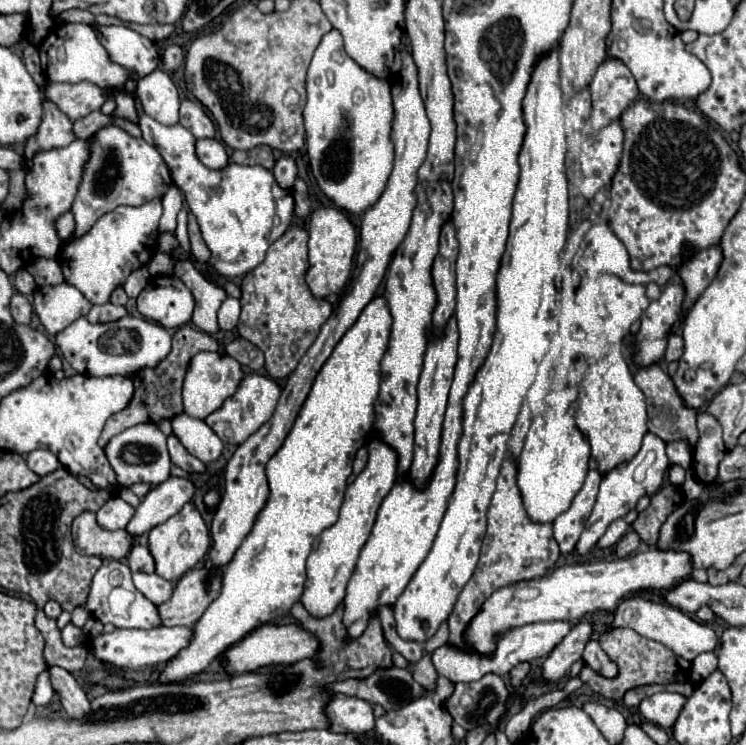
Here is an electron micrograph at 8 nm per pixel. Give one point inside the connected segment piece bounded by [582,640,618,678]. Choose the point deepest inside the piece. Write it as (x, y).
(594, 656)

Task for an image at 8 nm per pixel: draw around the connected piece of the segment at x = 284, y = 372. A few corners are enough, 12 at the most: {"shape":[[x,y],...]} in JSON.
{"shape":[[290,226],[242,280],[238,332],[286,378],[332,306]]}

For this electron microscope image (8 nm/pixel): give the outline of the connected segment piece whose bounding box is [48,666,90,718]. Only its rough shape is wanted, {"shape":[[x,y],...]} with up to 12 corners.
{"shape":[[48,666],[52,688],[68,716],[82,718],[90,702],[76,678]]}

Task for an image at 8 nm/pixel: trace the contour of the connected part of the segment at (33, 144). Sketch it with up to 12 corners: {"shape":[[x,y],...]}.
{"shape":[[44,100],[40,130],[26,142],[26,164],[34,152],[68,146],[76,136],[70,118]]}

